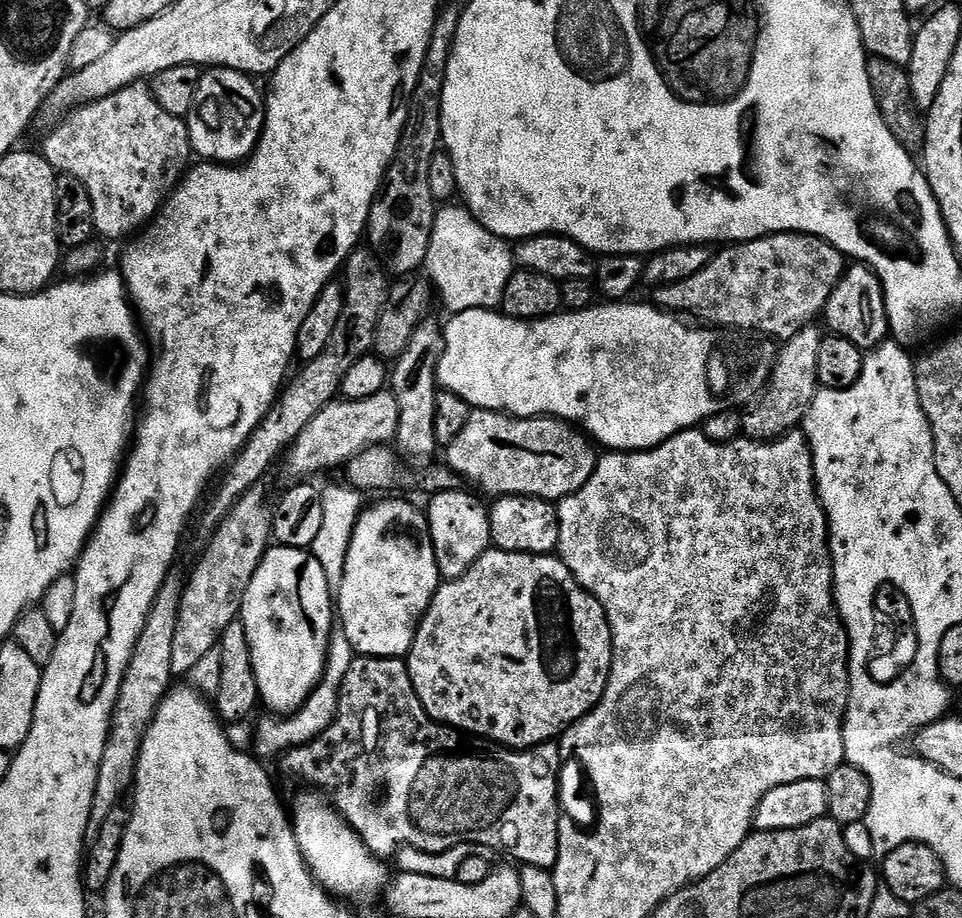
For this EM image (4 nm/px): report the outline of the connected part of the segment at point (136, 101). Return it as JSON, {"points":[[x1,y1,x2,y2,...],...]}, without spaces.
{"points":[[144,82,127,84,122,90,101,100,92,100,88,104,81,104,71,109,65,116,68,117,44,140,44,148,42,147,44,160,50,162,50,166,59,170,63,175,78,178,78,182,82,182,82,186,86,186,86,194,90,194,90,202,94,206,94,222,99,235,109,236,112,240,120,240,123,236,131,237,133,234,139,233,159,213,160,205,168,199,172,189,180,183,184,173,190,167,194,153,187,123,181,117,166,114,166,110,162,110,162,106,158,106,158,102,153,98,151,87]]}

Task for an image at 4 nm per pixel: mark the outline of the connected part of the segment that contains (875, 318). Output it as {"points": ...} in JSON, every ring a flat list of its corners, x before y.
{"points":[[856,262,845,267,844,276,830,294,828,305,824,307,822,316,823,319,828,319,828,324,832,327,829,329,835,335,854,342,854,346,858,346,861,350,878,348,890,336,884,287,880,285,876,273,866,264]]}

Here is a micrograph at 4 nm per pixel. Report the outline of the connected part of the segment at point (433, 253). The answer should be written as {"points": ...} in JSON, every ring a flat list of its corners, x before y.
{"points":[[452,202,441,207,434,218,434,230,430,234,430,250,426,261,426,276,433,289,438,293,438,300,444,303,448,314,487,308,496,310,503,305,504,291,514,271,514,252,509,241,495,236,467,207]]}

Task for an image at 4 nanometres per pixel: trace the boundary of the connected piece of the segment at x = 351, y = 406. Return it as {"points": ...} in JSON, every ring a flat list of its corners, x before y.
{"points":[[391,390,374,394,361,400,337,399,327,404,302,430,302,434,291,448,287,449,288,472,292,478,312,478,315,472,336,468,372,447,373,444,387,445,395,441,398,428,398,402]]}

